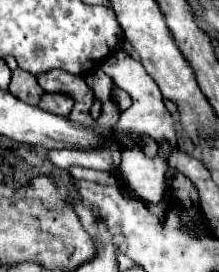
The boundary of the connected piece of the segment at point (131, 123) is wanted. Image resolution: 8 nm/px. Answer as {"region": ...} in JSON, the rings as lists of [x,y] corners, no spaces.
{"region":[[[114,50],[114,54],[108,54],[106,60],[100,64],[100,68],[114,80],[114,84],[118,88],[128,92],[130,98],[132,98],[132,106],[122,112],[120,122],[116,124],[116,128],[124,130],[124,132],[134,132],[134,134],[157,136],[159,139],[163,137],[160,154],[168,162],[168,155],[171,149],[174,145],[177,146],[176,132],[174,132],[174,120],[172,120],[172,116],[168,114],[168,110],[166,110],[166,106],[162,102],[162,92],[158,88],[158,84],[146,74],[144,66],[138,60],[134,60],[132,56],[124,54],[122,50]]]}

